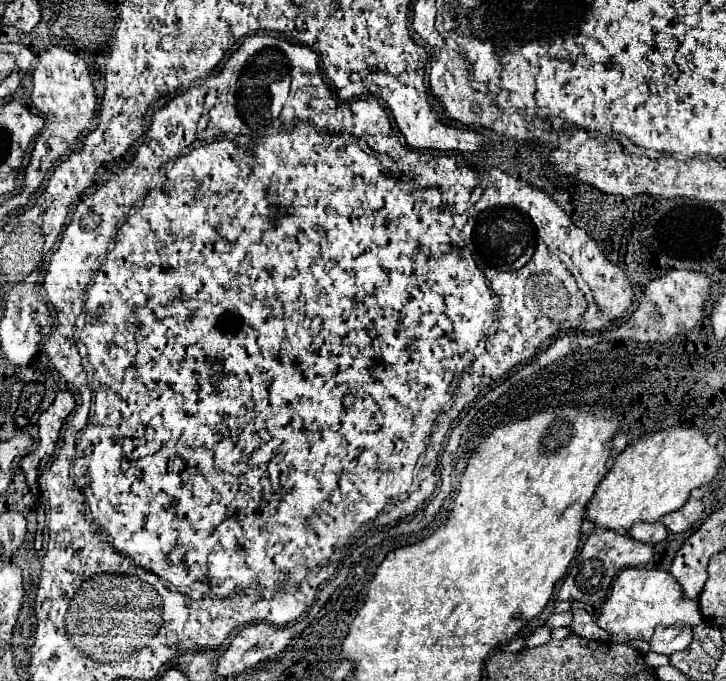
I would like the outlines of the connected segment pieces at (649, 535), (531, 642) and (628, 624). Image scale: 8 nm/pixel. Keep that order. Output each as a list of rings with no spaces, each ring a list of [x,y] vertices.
[[[638,522],[636,526],[632,526],[630,536],[644,542],[644,544],[656,546],[656,544],[660,544],[660,542],[664,542],[668,538],[668,530],[666,530],[666,526],[662,522],[652,522],[652,524]]]
[[[540,626],[540,628],[536,628],[534,630],[534,634],[526,640],[526,646],[528,648],[534,648],[534,646],[542,646],[542,644],[546,644],[546,642],[550,642],[550,628],[548,626]]]
[[[628,568],[618,574],[612,596],[596,614],[598,624],[614,634],[616,642],[626,642],[632,638],[646,640],[652,636],[654,628],[660,626],[698,626],[704,618],[696,600],[688,598],[680,582],[664,570],[646,570],[646,568]]]

